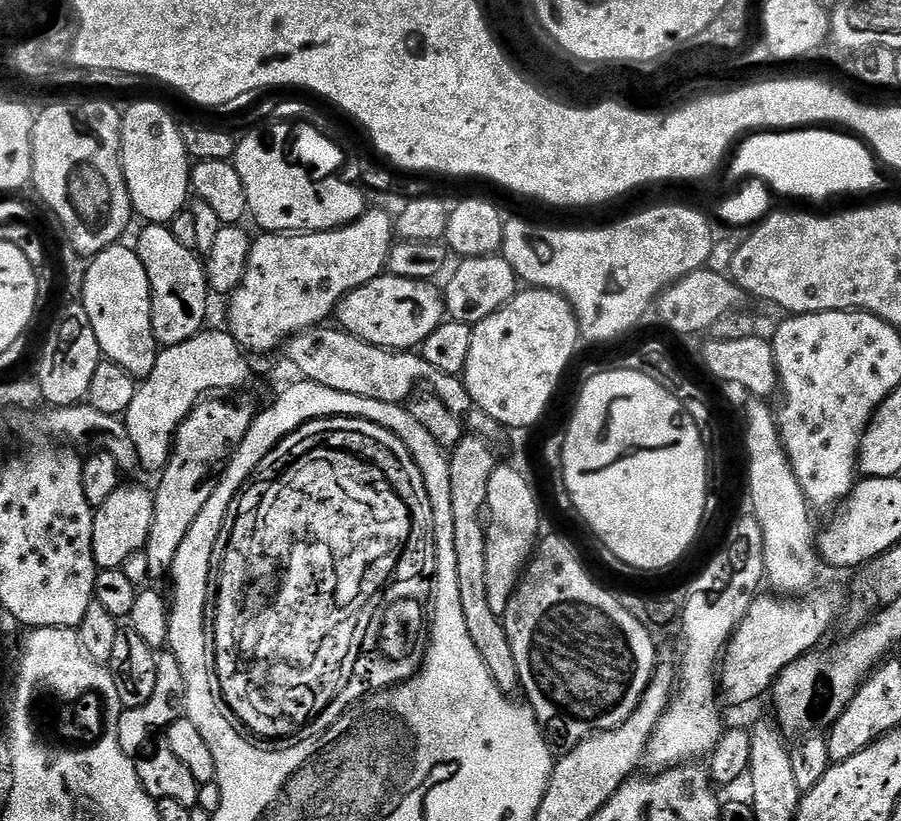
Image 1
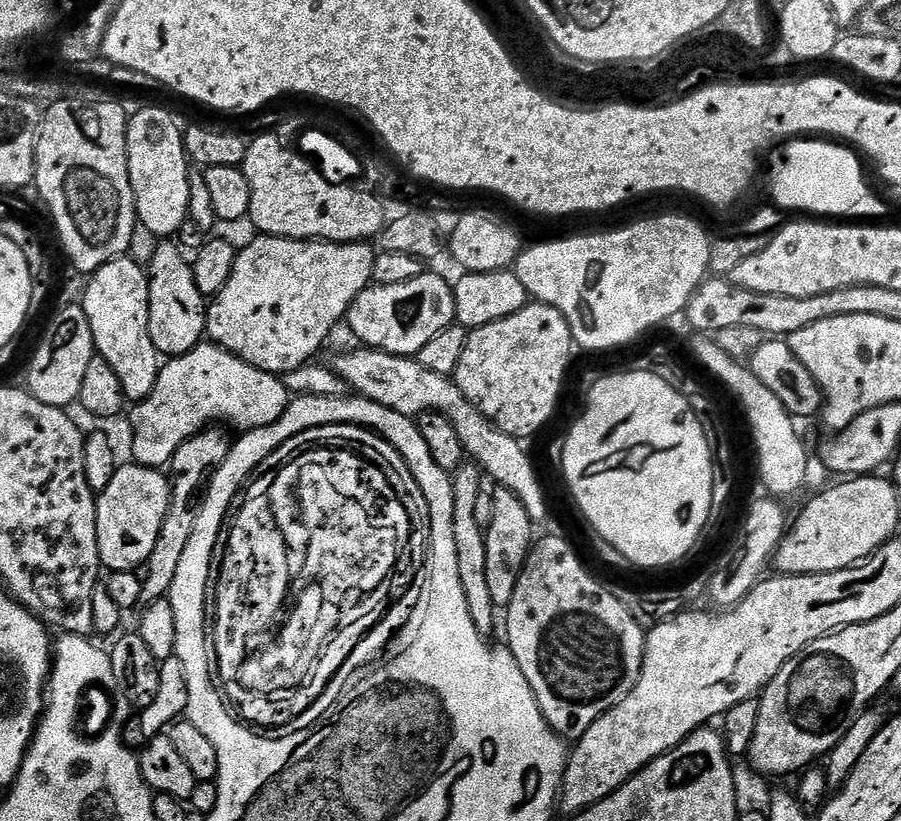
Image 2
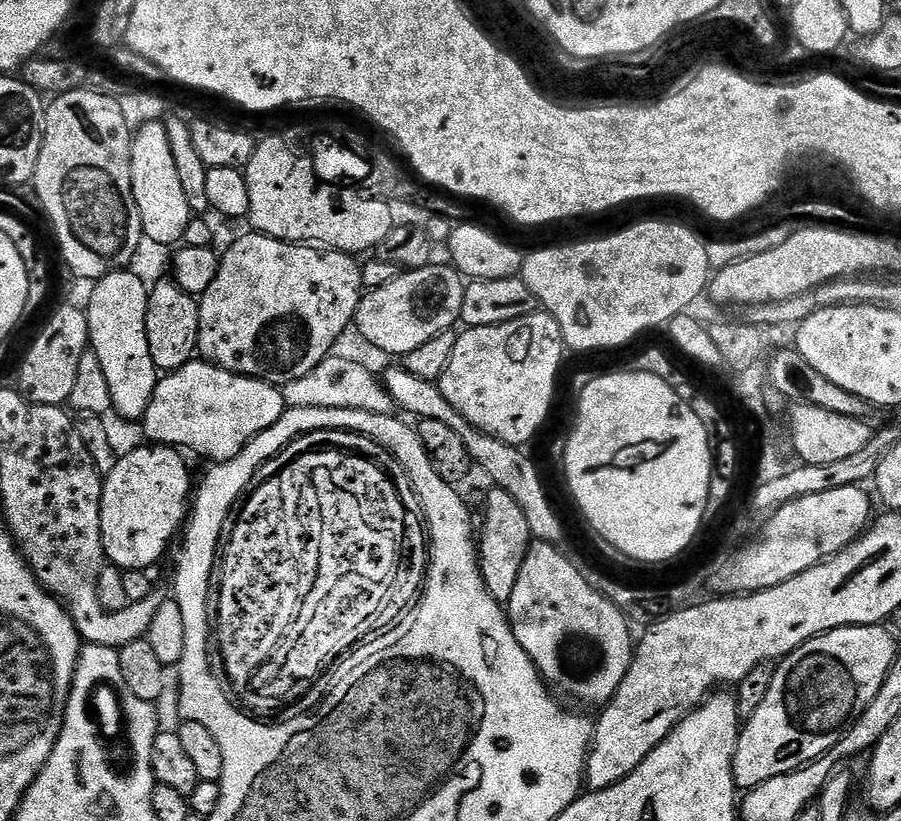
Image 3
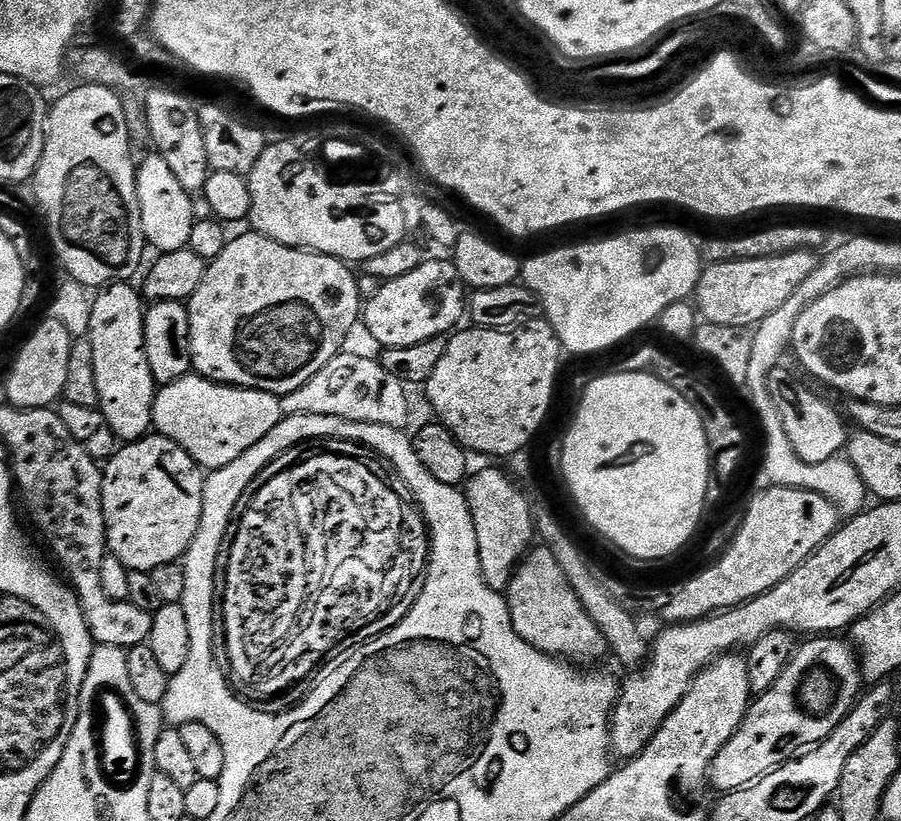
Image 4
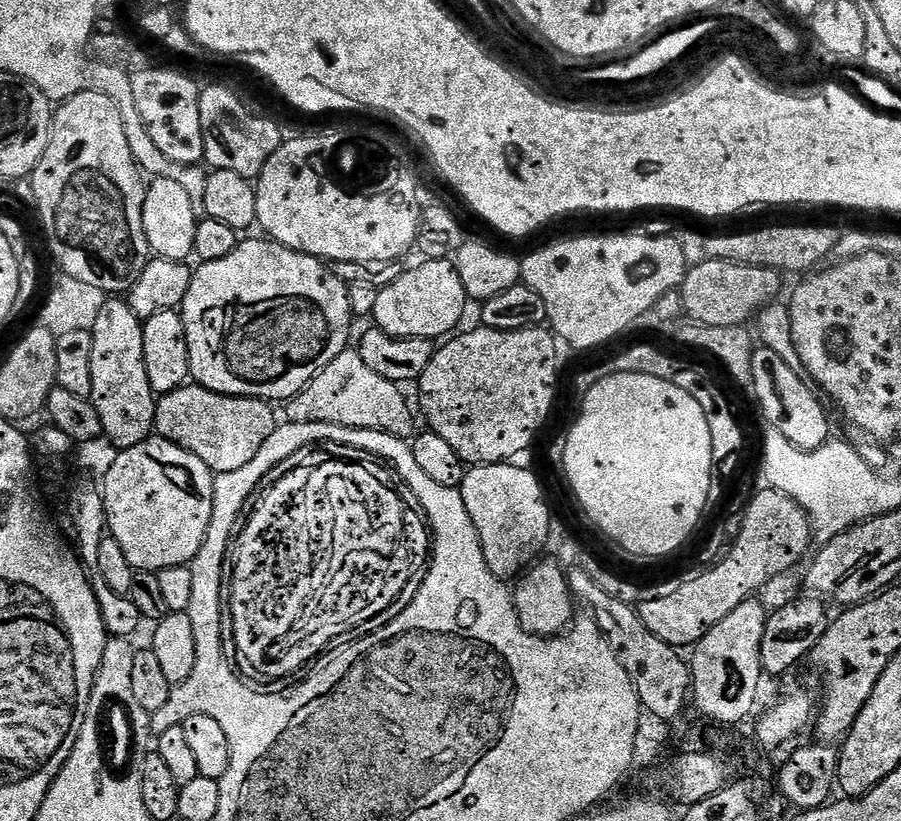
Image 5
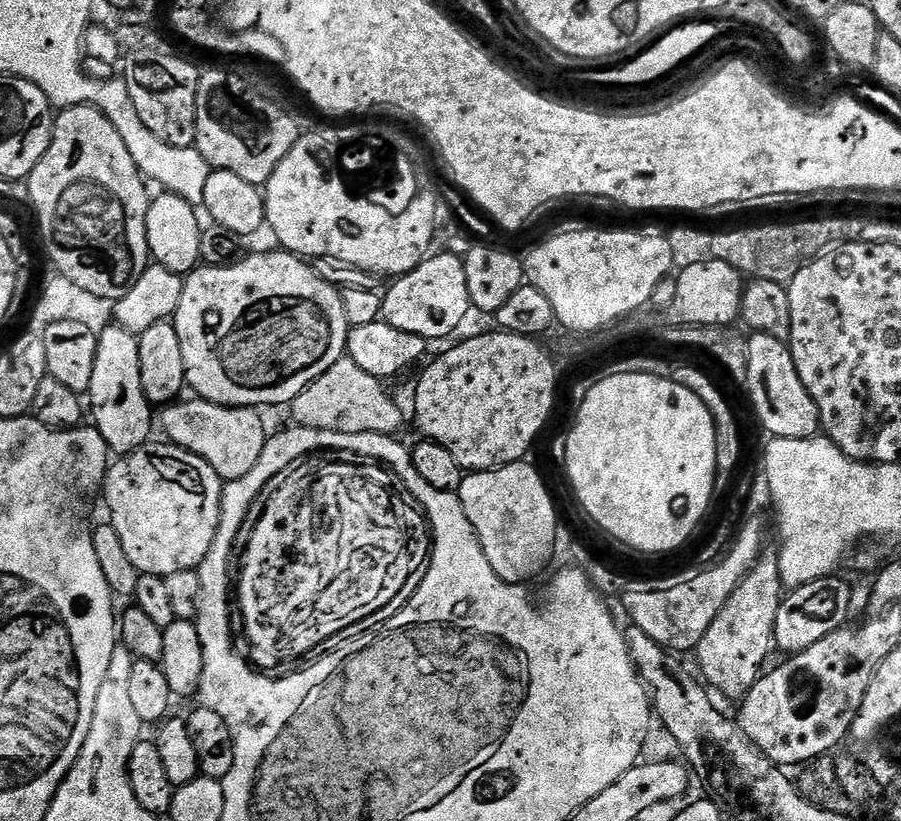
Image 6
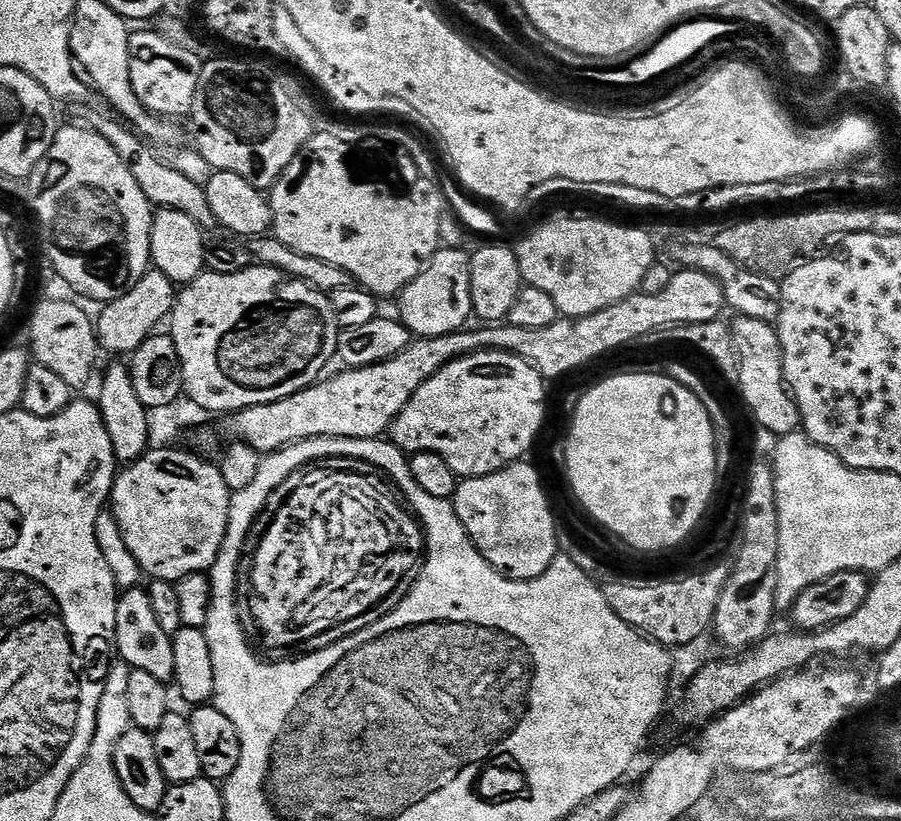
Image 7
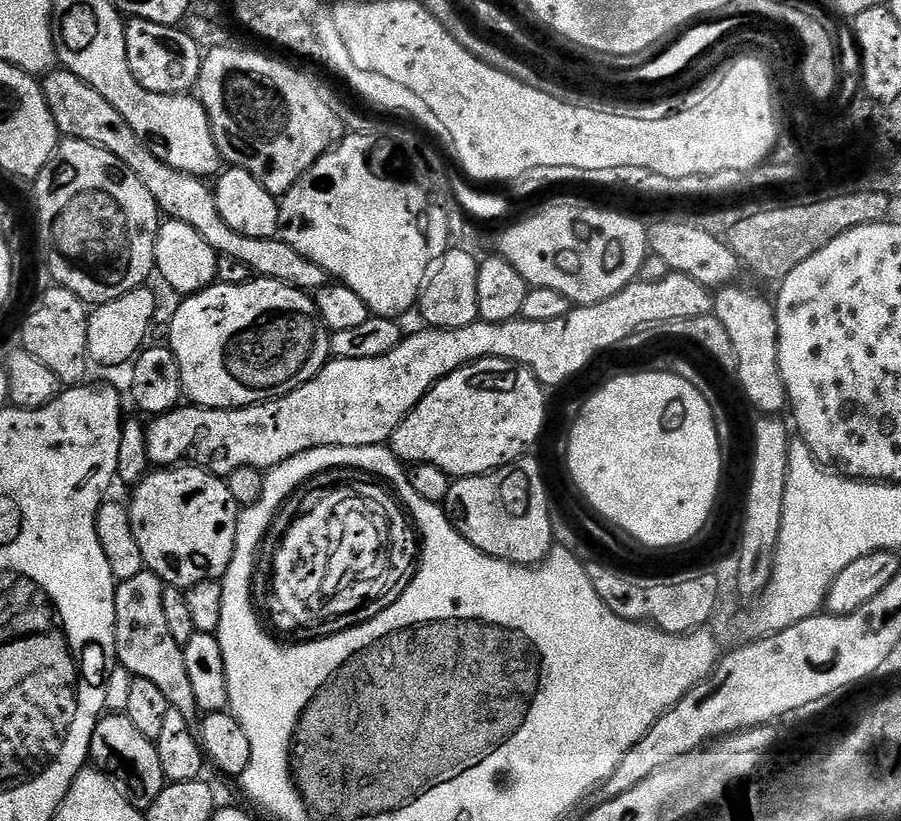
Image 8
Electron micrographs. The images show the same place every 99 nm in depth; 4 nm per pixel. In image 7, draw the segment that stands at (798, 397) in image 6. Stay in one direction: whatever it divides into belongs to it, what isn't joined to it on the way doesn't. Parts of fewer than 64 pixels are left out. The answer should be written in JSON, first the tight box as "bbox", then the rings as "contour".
{"bbox":[730,316,801,438],"contour":[[[736,316],[733,321],[731,321],[730,327],[736,353],[742,354],[744,390],[747,392],[749,403],[755,409],[755,416],[758,417],[760,426],[777,438],[797,431],[801,427],[800,411],[784,380],[782,346],[775,327],[758,318],[746,316]]]}

